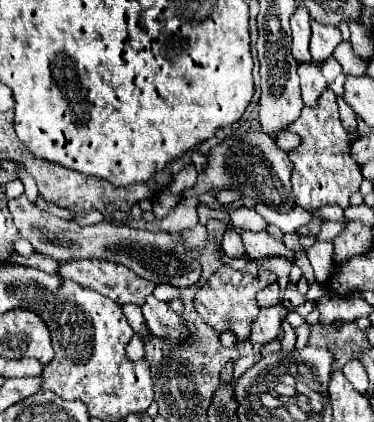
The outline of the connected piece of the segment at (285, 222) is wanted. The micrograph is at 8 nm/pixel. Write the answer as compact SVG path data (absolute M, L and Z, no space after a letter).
M257 203L254 209L268 224L279 226L283 232L295 232L299 226L303 226L303 224L307 224L311 220L309 214L303 208L301 210L291 210L288 213L281 213L271 210L271 208L262 203Z

